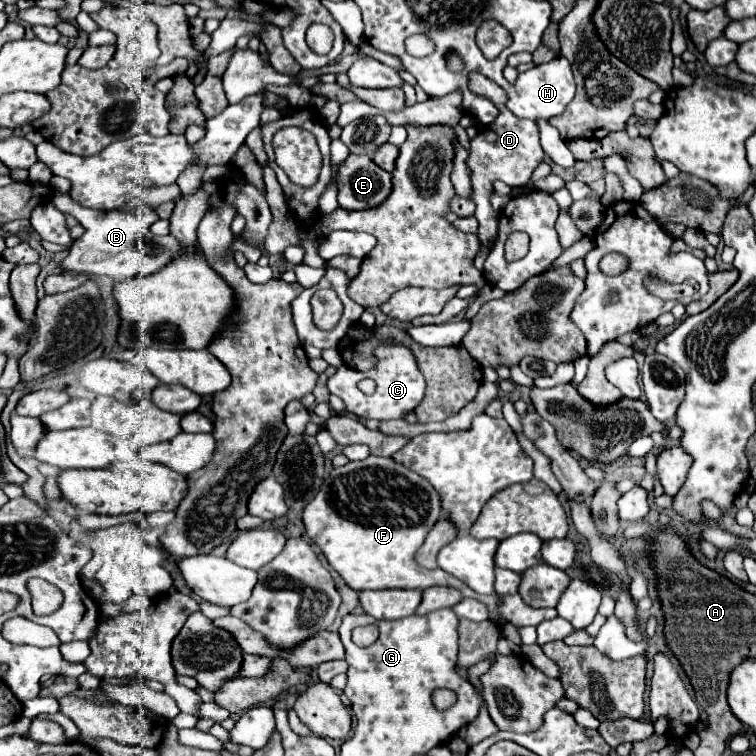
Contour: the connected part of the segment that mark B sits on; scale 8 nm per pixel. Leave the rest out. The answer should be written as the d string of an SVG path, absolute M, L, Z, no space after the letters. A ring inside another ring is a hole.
M58 194L54 198L54 206L60 212L74 216L86 228L86 232L70 248L68 256L58 264L62 270L90 274L90 276L110 276L112 280L126 280L132 276L152 274L164 268L164 264L168 264L168 260L178 256L178 252L182 250L182 246L176 240L172 240L172 236L160 238L150 232L150 226L158 220L158 216L146 204L130 214L124 214L120 210L96 212L92 208L84 208L76 204L76 200L68 194Z

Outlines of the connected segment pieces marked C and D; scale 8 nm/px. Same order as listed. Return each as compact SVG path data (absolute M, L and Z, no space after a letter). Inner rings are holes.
M382 344L376 350L376 358L378 358L378 364L366 372L350 372L350 368L346 364L342 364L328 378L328 390L330 390L330 394L342 398L342 402L346 404L346 410L358 414L364 420L368 420L368 418L376 418L376 420L404 418L404 414L414 410L416 404L422 400L424 386L426 386L424 378L420 376L418 368L416 368L414 356L412 356L410 348L396 346L396 344ZM364 378L370 378L376 382L376 390L372 394L364 394L358 388L358 382Z
M470 72L468 87L475 94L492 100L500 110L496 120L490 126L484 126L484 130L478 132L478 136L470 140L470 154L466 160L466 166L470 170L470 182L472 182L472 200L476 204L474 216L480 222L478 236L480 236L480 242L488 248L488 244L492 244L492 236L496 236L496 228L498 228L498 212L494 212L494 208L490 204L490 196L494 194L494 180L502 180L508 186L524 186L530 180L536 166L544 160L544 150L540 146L536 122L518 118L512 112L508 112L505 106L506 93L495 82L488 80L478 72Z

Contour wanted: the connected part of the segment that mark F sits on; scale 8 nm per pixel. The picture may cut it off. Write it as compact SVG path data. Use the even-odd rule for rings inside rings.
M368 456L360 462L348 462L342 468L334 468L328 480L320 486L318 494L312 502L306 504L302 512L302 522L306 528L308 538L322 550L328 564L342 576L346 586L352 590L384 590L384 588L430 588L430 586L454 586L462 594L466 588L464 582L448 576L444 570L436 568L428 572L414 562L414 554L424 542L424 536L440 518L440 500L436 490L426 482L420 480L408 468L400 468L392 458L378 458Z

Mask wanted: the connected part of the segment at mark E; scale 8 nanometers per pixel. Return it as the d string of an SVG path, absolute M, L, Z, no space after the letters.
M350 154L336 174L338 204L344 210L364 210L382 204L392 182L390 172L372 162L370 156Z

